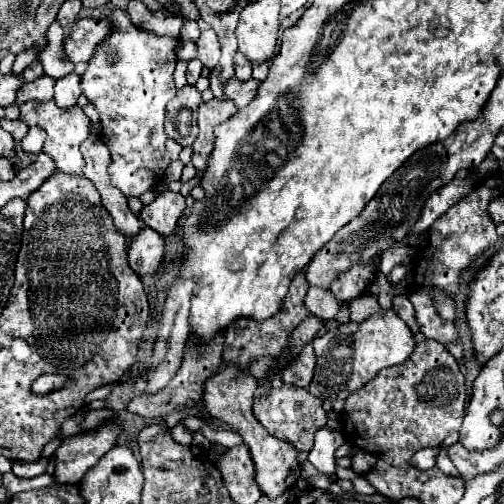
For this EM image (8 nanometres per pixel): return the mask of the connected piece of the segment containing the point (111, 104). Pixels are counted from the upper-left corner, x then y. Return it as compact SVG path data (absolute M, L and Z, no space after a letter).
M113 8L111 10L111 34L95 48L87 64L87 72L81 78L83 94L95 104L99 118L101 118L101 142L111 150L111 182L125 194L125 196L141 196L143 192L151 190L161 178L165 168L179 158L181 146L175 140L169 140L163 128L165 122L165 106L175 96L177 88L173 82L175 70L175 48L179 46L179 38L171 36L157 36L153 32L137 28L127 10Z

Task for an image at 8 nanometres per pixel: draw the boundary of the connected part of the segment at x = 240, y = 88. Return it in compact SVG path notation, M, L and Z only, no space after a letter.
M233 76L231 80L225 82L223 92L227 94L227 98L231 98L235 102L237 108L245 108L257 96L257 88L259 88L259 80L249 78L247 82L241 82Z

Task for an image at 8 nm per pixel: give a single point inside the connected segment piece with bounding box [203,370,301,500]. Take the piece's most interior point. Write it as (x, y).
(230, 400)

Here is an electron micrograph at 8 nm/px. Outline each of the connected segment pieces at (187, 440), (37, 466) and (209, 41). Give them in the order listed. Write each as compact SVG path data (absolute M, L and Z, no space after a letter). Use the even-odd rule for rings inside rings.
M177 424L172 429L171 435L175 442L179 442L179 444L191 444L193 442L193 432L187 430L183 424Z
M37 460L37 462L15 462L13 464L13 474L19 478L35 478L47 470L47 460Z
M205 30L201 32L199 40L197 40L197 52L199 52L199 60L205 68L215 68L219 62L219 40L215 38L215 30Z

